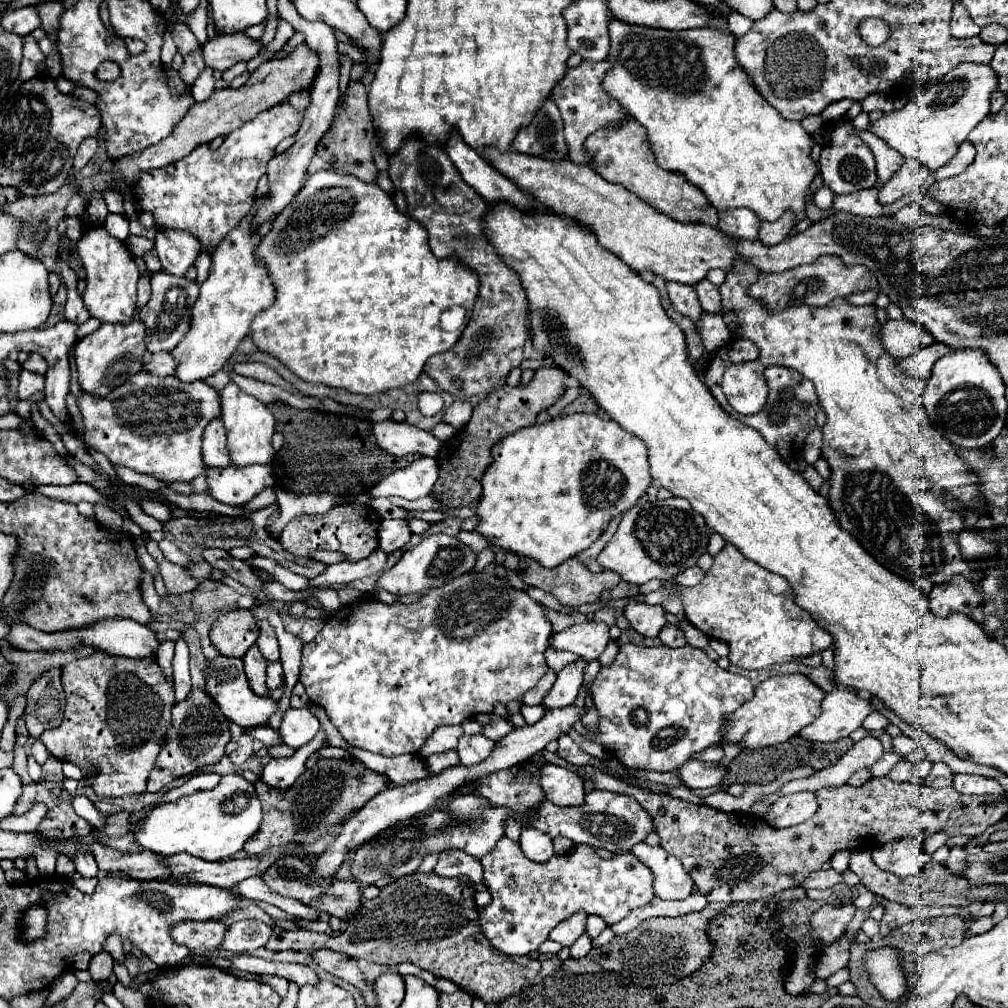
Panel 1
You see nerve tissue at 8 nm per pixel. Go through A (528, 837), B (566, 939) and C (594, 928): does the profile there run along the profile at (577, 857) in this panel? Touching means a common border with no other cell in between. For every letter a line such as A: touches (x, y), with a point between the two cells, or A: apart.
A: touches (533, 860)
B: touches (567, 918)
C: touches (600, 916)

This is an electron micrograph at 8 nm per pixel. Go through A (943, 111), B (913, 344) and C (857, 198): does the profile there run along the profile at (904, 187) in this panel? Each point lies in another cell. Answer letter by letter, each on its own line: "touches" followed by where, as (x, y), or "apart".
A: touches (920, 162)
B: apart
C: touches (878, 197)

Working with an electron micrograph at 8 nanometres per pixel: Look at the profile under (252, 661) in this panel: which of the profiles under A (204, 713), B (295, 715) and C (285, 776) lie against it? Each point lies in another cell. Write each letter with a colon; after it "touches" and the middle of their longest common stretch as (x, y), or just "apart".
A: apart
B: apart
C: apart

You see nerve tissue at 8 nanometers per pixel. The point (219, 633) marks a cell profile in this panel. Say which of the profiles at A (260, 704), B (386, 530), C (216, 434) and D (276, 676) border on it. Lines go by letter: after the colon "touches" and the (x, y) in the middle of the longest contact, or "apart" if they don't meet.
A: touches (230, 656)
B: apart
C: apart
D: apart

